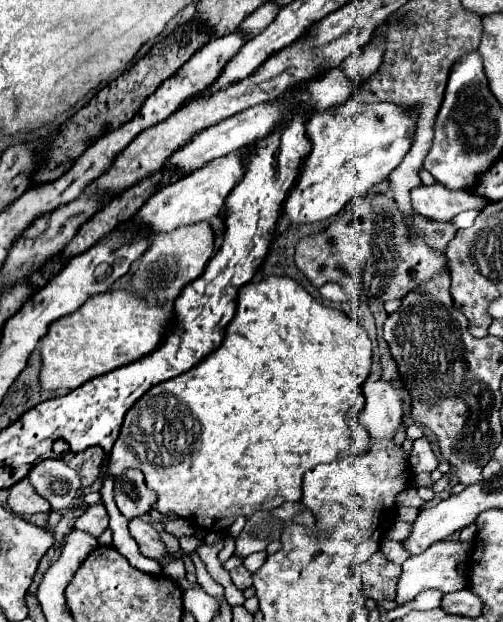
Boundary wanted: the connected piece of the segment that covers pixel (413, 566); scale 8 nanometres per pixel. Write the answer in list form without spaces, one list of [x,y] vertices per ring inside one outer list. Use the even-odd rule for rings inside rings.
[[[435,542],[423,554],[407,558],[405,564],[403,564],[403,572],[401,572],[399,580],[397,580],[397,596],[395,596],[397,606],[409,604],[411,600],[415,600],[417,594],[421,594],[423,590],[429,590],[429,588],[437,588],[441,592],[455,592],[459,588],[465,588],[465,578],[459,576],[459,572],[457,572],[455,566],[465,560],[465,556],[467,556],[469,550],[471,550],[471,544]]]

